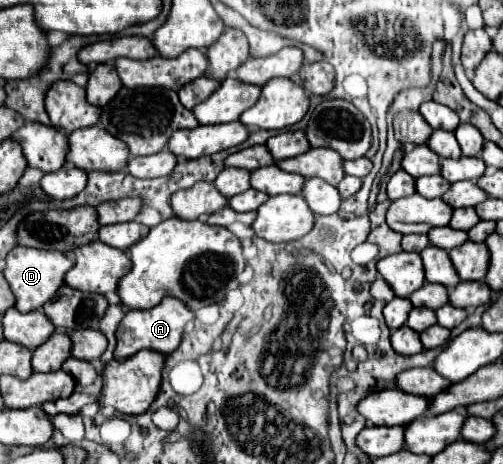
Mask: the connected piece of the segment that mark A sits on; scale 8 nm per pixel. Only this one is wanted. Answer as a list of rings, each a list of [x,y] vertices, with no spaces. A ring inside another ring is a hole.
[[[164,297],[164,301],[160,301],[160,305],[156,305],[154,309],[148,309],[148,311],[128,311],[116,329],[114,359],[118,359],[118,361],[128,359],[142,349],[170,355],[182,341],[184,325],[192,319],[194,319],[194,313],[186,305],[182,305],[176,297]]]

